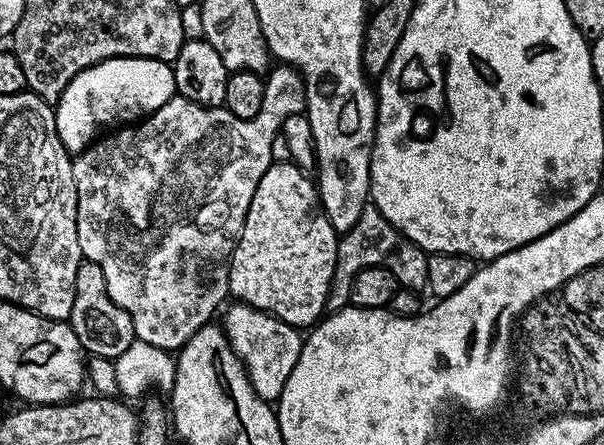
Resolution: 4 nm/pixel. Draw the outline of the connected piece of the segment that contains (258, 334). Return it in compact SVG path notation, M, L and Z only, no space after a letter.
M236 301L231 305L232 308L229 306L223 312L225 315L222 320L230 345L243 363L244 372L248 375L248 380L252 382L258 397L269 401L279 400L282 389L286 389L286 381L290 378L294 365L298 365L302 342L301 332L291 327L286 321L265 311L254 309L245 303Z

